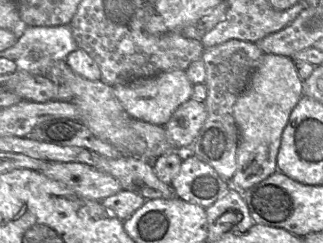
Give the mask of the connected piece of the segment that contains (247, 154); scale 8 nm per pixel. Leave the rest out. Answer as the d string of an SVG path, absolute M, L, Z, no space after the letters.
M265 54L262 58L246 90L233 106L239 129L237 170L231 180L235 188L246 192L278 171L277 156L282 132L303 96L303 82L292 58L275 54Z

